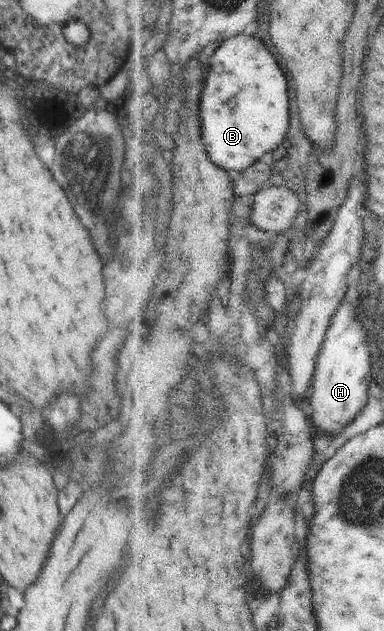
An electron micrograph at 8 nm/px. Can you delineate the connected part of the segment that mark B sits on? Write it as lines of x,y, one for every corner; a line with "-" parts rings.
241,33
222,43
212,55
208,71
201,99
204,141
212,161
224,169
233,169
242,173
260,161
264,155
282,147
288,132
293,131
290,127
292,113
288,97
288,77
282,71
278,59
266,47
266,43
248,33

